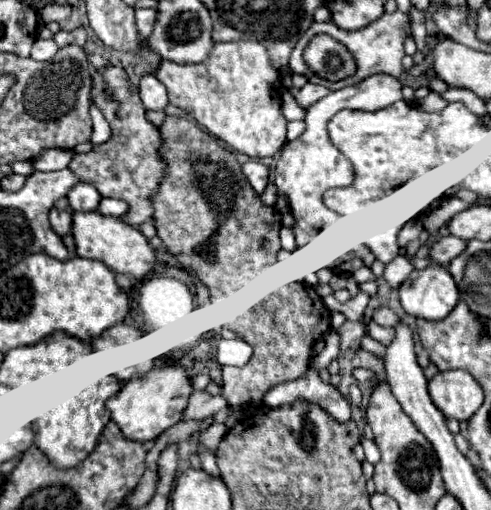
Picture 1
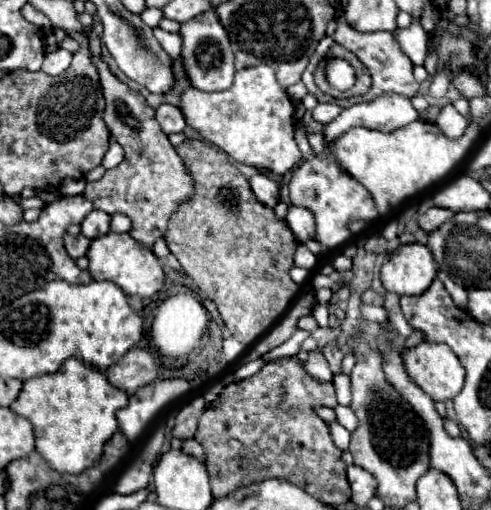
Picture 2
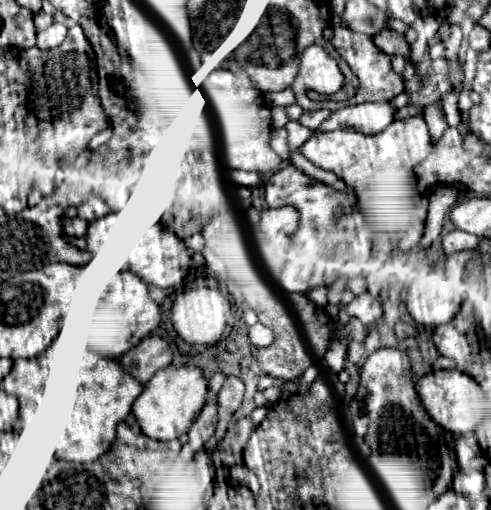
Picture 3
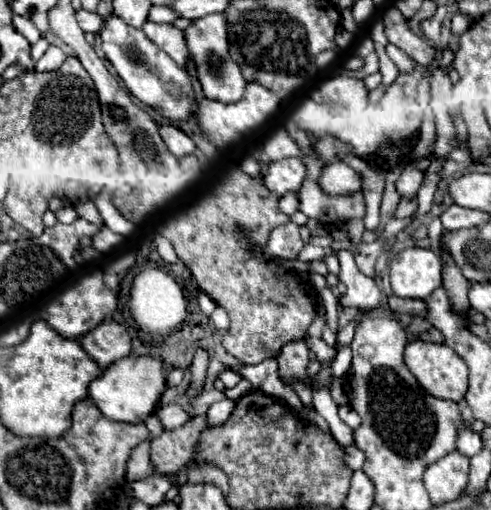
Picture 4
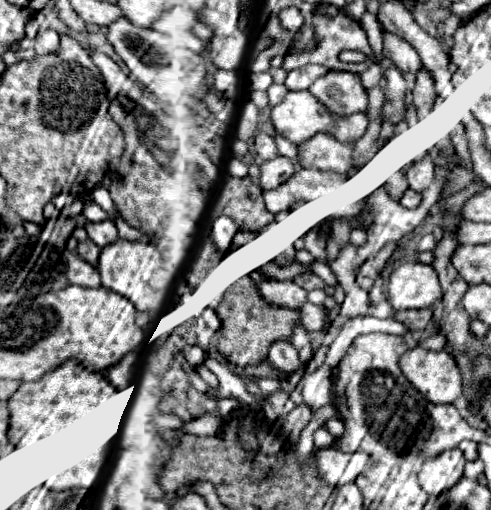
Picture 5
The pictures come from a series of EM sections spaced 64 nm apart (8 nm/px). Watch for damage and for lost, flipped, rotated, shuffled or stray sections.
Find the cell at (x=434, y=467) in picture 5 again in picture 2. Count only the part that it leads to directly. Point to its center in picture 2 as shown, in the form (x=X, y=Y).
(x=436, y=495)

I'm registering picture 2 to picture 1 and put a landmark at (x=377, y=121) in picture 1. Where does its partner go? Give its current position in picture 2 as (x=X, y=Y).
(x=393, y=142)

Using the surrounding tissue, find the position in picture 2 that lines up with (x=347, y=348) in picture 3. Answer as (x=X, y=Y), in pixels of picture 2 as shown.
(x=327, y=318)

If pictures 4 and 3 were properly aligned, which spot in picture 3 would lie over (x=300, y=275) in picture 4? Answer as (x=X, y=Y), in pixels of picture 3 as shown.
(x=310, y=309)

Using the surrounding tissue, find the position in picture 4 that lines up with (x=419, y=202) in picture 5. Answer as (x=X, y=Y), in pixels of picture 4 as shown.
(x=417, y=184)

